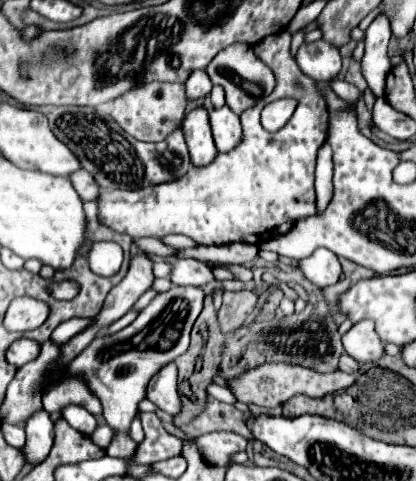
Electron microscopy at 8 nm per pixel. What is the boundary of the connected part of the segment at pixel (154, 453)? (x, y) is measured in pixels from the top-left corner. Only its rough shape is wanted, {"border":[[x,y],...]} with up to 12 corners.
{"border":[[140,412],[144,442],[134,462],[180,456],[182,440],[154,412]]}

